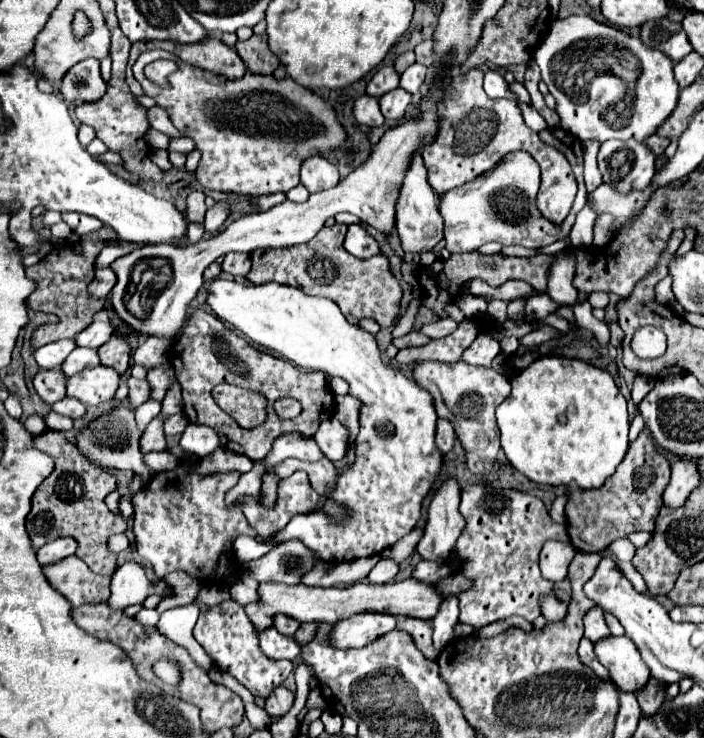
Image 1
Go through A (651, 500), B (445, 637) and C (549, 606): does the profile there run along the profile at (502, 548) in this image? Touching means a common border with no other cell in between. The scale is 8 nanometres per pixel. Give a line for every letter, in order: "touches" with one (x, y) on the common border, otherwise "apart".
A: touches (567, 533)
B: touches (458, 609)
C: touches (539, 601)

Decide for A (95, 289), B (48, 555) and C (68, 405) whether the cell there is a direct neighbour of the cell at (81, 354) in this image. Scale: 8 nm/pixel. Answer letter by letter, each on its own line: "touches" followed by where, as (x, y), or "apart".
A: apart
B: apart
C: apart

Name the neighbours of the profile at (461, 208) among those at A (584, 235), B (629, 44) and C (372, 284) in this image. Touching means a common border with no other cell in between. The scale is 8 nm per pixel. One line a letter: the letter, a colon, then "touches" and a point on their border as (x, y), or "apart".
A: touches (574, 221)
B: touches (570, 134)
C: apart

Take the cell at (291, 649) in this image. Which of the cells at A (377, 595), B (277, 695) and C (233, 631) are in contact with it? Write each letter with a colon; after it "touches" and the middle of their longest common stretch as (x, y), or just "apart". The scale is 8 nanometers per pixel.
A: touches (266, 628)
B: apart
C: touches (266, 654)

